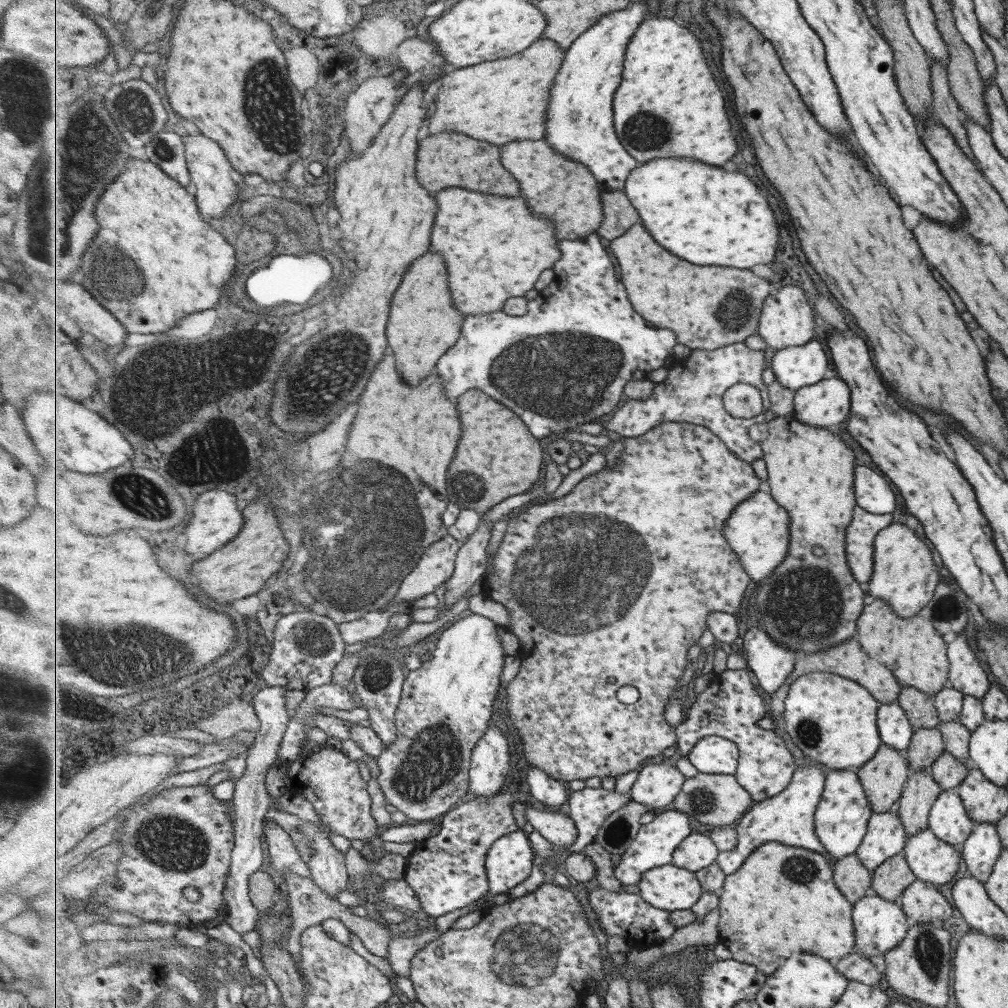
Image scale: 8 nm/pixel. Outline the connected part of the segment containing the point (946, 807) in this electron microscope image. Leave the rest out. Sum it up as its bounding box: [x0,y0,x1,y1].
[928,789,976,846]

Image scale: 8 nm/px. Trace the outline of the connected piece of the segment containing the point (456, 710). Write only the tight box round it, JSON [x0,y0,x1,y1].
[378,612,509,821]

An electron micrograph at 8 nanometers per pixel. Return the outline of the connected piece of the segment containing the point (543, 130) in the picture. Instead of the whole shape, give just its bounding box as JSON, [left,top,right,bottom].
[432,39,568,146]

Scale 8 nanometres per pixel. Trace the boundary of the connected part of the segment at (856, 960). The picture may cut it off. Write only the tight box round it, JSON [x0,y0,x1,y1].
[834,951,882,986]

